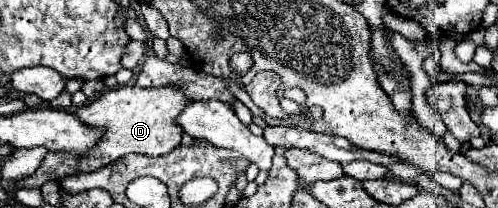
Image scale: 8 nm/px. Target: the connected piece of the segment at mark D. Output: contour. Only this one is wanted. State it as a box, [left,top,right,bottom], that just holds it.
[20,85,192,187]

